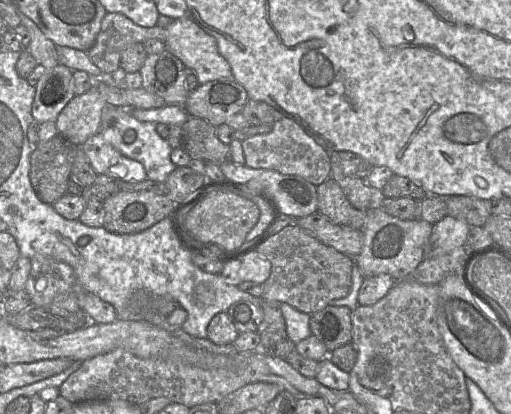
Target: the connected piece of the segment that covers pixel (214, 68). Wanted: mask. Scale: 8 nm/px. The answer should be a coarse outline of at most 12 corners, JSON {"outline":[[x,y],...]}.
{"outline":[[192,17],[166,27],[166,49],[199,85],[233,78],[216,39]]}

